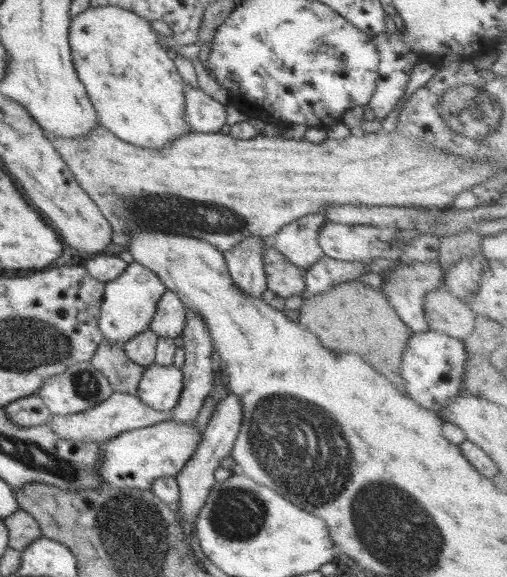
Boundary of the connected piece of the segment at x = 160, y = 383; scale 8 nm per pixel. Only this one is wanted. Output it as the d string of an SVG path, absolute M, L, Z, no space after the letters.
M151 364L144 369L136 396L155 411L172 410L179 401L183 385L182 371L173 364Z

